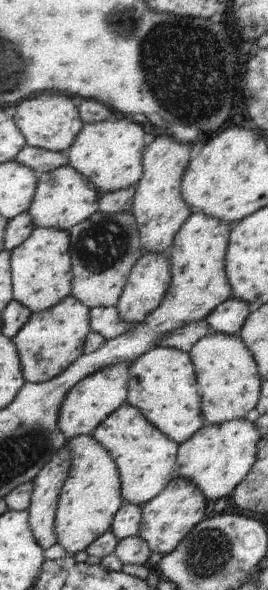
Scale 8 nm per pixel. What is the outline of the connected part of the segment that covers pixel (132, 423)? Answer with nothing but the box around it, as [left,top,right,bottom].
[92,403,180,507]

